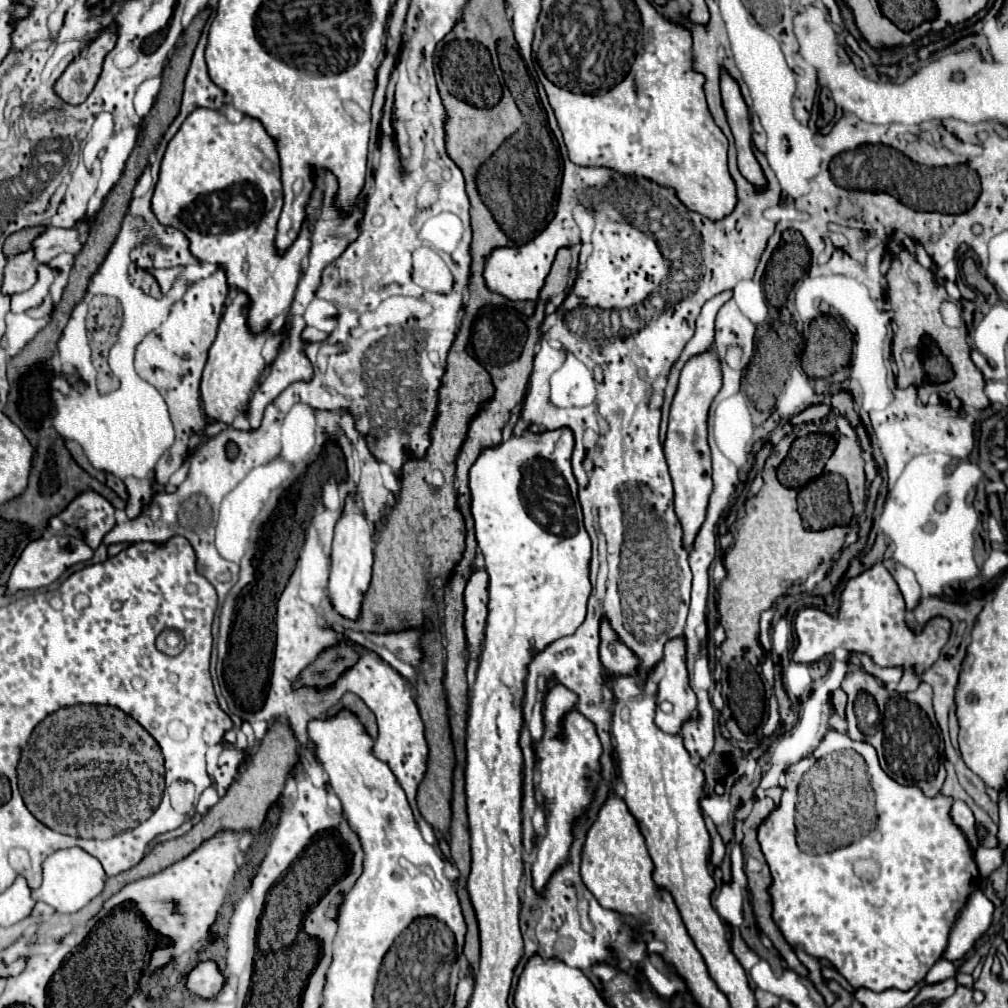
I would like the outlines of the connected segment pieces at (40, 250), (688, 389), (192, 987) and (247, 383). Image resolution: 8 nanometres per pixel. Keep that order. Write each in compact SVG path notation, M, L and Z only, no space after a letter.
M49 226L39 238L35 238L33 250L35 250L37 262L49 262L51 258L55 258L63 252L77 254L81 250L79 230L77 228L65 230L65 228Z
M709 350L707 354L701 354L697 358L691 358L679 376L677 394L671 404L669 414L669 426L667 436L663 442L665 448L665 460L673 478L675 486L675 510L683 524L683 538L685 546L693 544L693 538L697 536L697 530L701 522L705 520L705 506L709 500L711 490L711 456L709 456L709 444L707 444L707 410L711 406L711 400L721 388L721 362L715 354L715 350Z
M203 960L199 962L185 980L185 986L189 992L193 992L199 998L211 1000L219 994L219 990L223 988L223 974L219 972L217 964L211 960Z
M237 292L219 322L217 340L213 342L207 364L203 368L201 402L209 420L221 420L225 424L231 424L233 418L239 414L239 406L245 412L249 406L249 398L267 368L261 356L261 348L263 342L273 334L269 330L265 334L249 334L245 318L247 318L247 298L245 294Z

